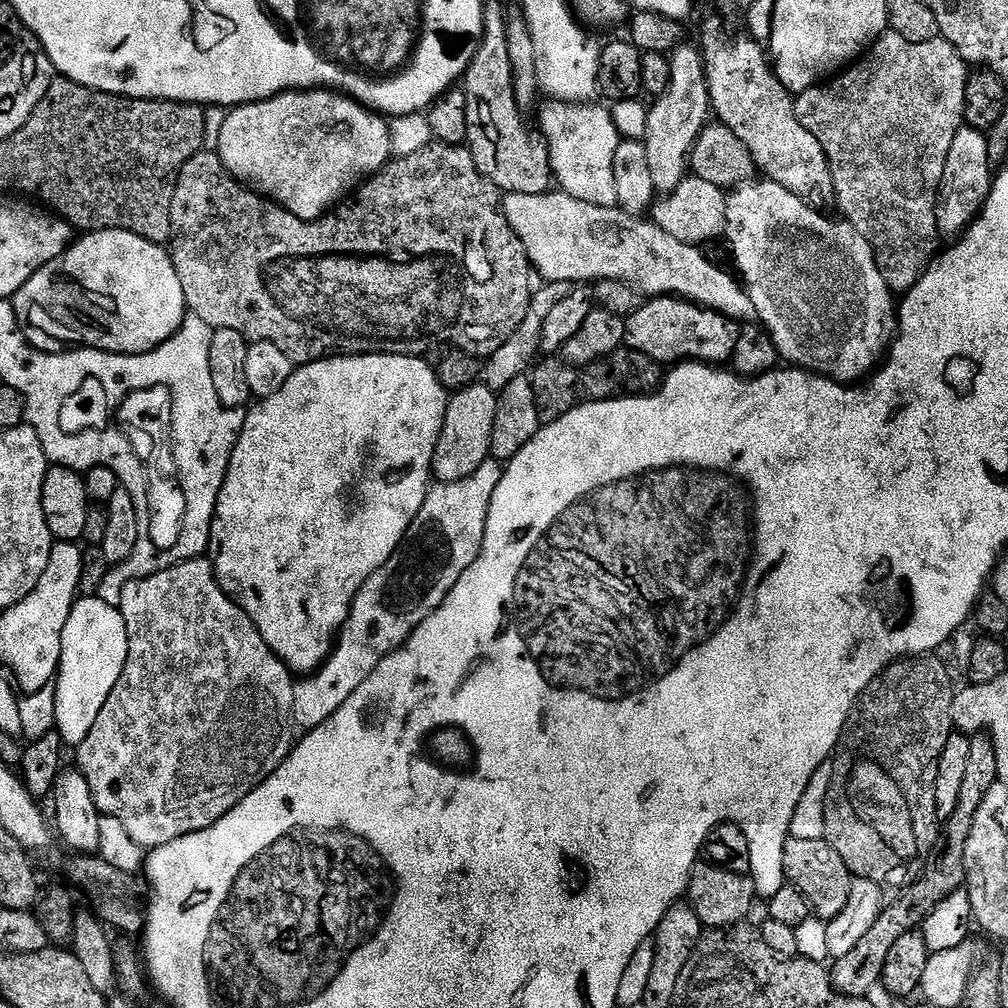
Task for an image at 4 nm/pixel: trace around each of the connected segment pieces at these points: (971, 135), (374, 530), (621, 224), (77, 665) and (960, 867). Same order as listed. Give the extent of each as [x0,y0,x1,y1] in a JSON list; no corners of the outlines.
[[934,126,994,237],[207,355,450,674],[502,190,754,322],[54,596,128,748],[830,734,997,998]]

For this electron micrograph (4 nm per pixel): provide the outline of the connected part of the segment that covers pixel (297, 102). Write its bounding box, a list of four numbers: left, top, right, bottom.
[214,90,390,220]

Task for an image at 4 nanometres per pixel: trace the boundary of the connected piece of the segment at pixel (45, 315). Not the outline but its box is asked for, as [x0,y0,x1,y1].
[11,228,188,356]

